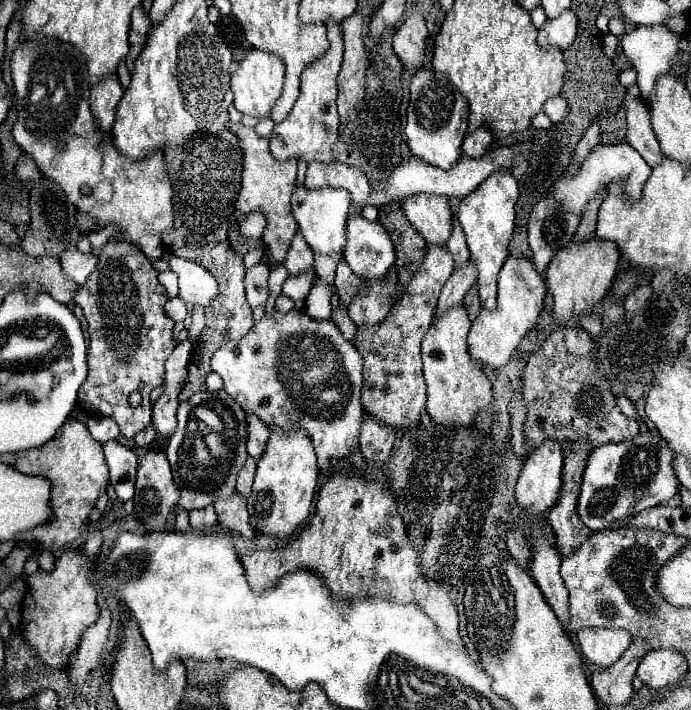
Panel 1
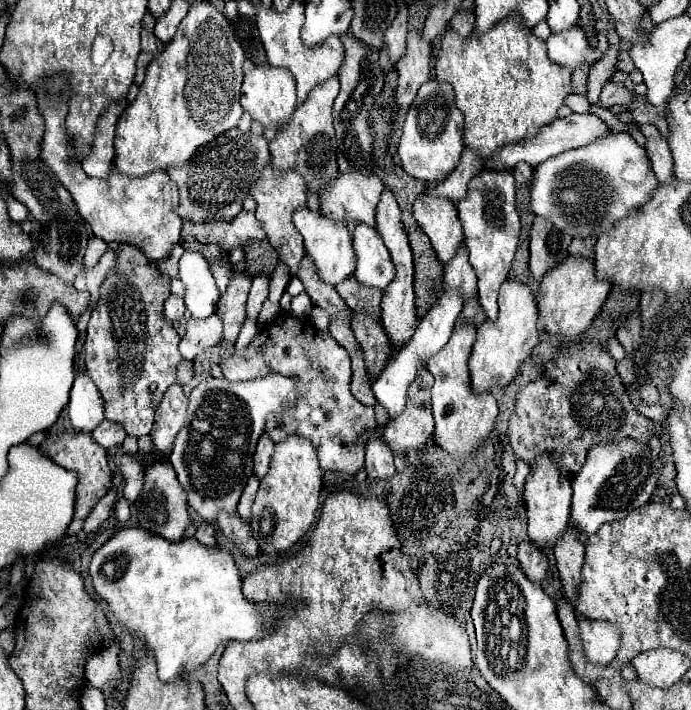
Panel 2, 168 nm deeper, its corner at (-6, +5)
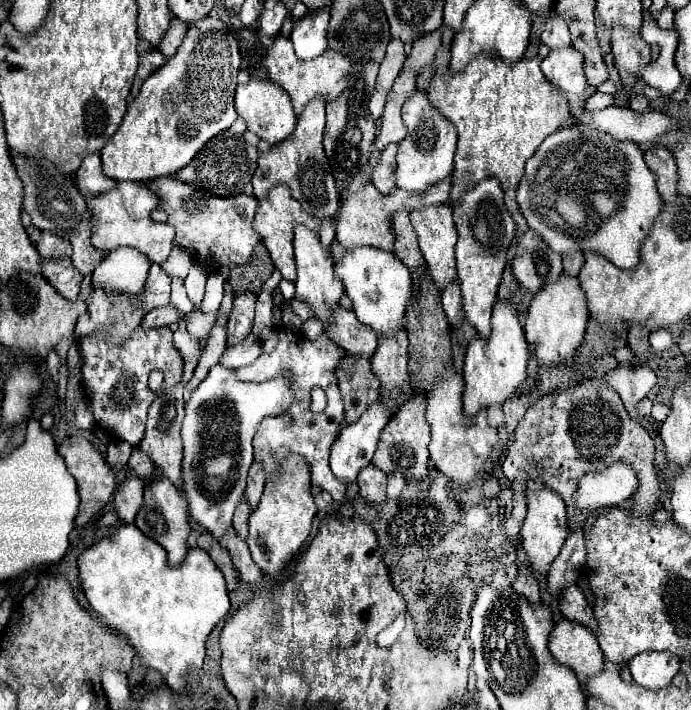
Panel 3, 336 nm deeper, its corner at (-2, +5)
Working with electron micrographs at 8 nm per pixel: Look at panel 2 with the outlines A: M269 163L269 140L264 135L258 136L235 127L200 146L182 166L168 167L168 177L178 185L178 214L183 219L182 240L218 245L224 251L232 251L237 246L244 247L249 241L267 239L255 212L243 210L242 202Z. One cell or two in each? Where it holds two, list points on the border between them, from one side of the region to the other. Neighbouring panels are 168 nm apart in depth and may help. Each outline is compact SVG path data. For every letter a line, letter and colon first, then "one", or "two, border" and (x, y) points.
A: two, border (242, 210), (228, 221), (183, 221)

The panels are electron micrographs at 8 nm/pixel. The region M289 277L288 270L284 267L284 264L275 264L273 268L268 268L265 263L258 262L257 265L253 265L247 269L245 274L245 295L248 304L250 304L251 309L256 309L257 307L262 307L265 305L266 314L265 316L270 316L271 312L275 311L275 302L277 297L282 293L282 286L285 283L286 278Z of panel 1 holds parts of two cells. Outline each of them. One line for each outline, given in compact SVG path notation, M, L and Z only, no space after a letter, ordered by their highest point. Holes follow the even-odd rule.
M258 262L257 265L253 265L246 271L245 295L252 310L264 306L269 297L267 281L270 273L270 268L262 262Z
M275 264L273 268L270 269L271 273L268 276L268 290L269 297L266 300L266 314L265 316L270 316L271 312L275 311L275 302L277 297L282 293L282 286L285 283L286 278L289 277L288 270L284 267L284 264Z

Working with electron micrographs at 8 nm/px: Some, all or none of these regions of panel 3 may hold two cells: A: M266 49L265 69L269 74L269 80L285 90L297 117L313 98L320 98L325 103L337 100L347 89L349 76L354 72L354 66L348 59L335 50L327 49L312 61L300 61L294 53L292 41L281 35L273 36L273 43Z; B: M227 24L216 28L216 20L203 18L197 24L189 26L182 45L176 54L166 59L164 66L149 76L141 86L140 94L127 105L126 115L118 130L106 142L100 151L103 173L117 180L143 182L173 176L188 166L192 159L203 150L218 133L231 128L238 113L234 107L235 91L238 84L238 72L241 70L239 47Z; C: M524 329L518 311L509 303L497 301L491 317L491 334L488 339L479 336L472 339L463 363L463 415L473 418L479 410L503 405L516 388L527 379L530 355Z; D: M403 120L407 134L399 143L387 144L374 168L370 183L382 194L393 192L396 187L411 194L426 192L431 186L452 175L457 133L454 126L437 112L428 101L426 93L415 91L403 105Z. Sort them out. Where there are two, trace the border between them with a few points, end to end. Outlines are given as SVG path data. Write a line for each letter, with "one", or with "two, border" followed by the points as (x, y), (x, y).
A: one
B: one
C: one
D: two, border (399, 143), (394, 157), (394, 183), (397, 186)

